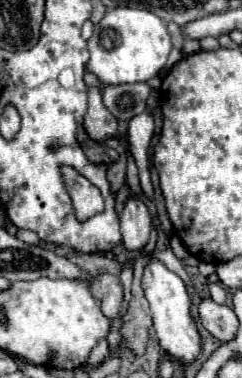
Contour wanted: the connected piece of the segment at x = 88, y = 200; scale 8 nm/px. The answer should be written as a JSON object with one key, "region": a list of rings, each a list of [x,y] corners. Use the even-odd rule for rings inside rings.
{"region":[[[61,166],[61,176],[63,176],[65,188],[67,188],[69,196],[71,196],[75,218],[79,222],[85,222],[91,216],[103,212],[105,200],[103,200],[103,196],[101,196],[97,186],[93,186],[85,176],[81,176],[71,166]]]}

